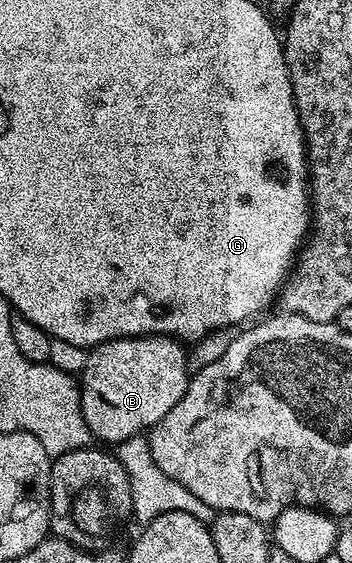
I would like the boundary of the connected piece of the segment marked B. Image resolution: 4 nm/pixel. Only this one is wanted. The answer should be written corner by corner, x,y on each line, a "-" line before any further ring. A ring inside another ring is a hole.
138,335
137,337
129,337
128,339
111,339
107,343
100,343
99,346
90,348
87,364
83,367
83,379
81,375
81,386
79,388
79,400
81,401
81,409
85,417
85,425
90,429
92,436
96,440
100,439
100,444
118,445
130,441
135,435
143,435
150,432
151,428
157,425
157,421
161,421
161,417
165,417
165,413
169,413
169,409
173,409
173,405
177,405
177,401
181,401
187,392
189,382
189,372
187,370
188,348
184,346
180,340
169,335

